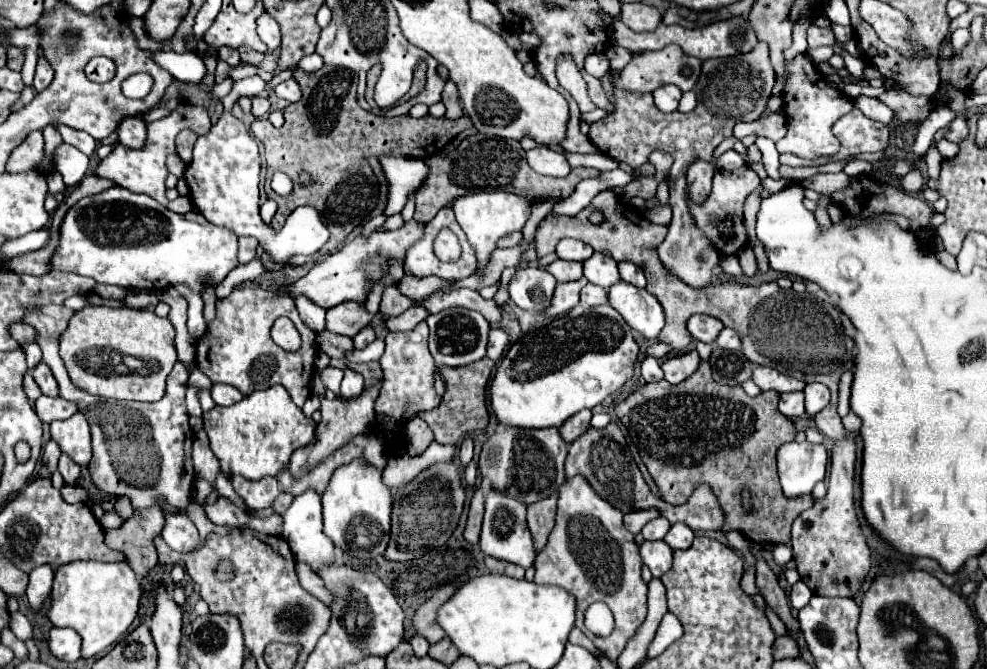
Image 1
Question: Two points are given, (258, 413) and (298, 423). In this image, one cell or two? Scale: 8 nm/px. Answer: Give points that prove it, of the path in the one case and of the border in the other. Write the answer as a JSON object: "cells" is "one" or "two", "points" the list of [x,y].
{"cells":"one","points":[[292,420]]}

